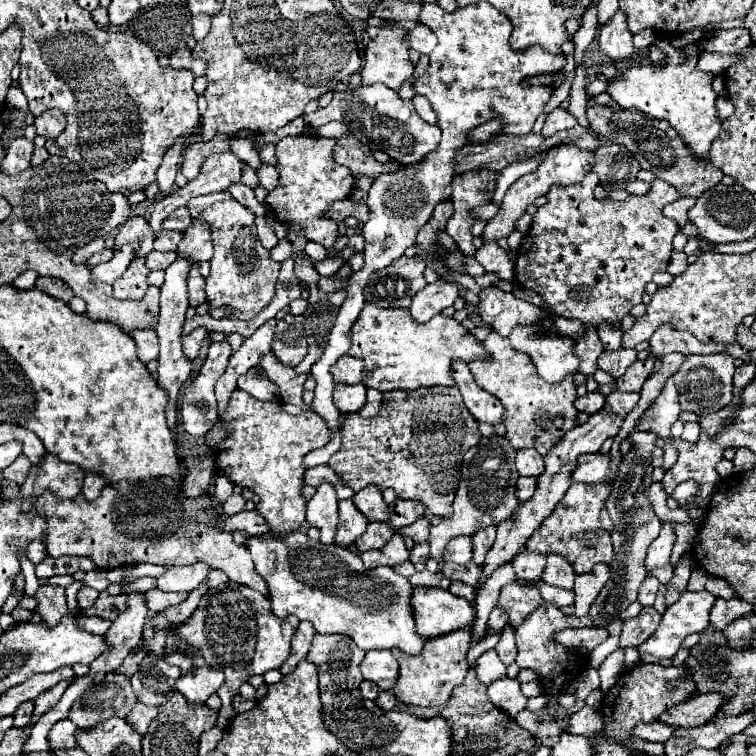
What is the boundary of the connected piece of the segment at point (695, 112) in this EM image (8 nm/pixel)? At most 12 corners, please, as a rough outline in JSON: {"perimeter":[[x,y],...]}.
{"perimeter":[[665,40],[663,68],[631,66],[607,92],[665,118],[697,160],[723,122],[713,76]]}

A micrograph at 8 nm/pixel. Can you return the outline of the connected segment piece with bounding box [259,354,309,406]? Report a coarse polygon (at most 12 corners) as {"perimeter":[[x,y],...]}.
{"perimeter":[[273,354],[259,364],[279,386],[283,402],[303,406],[309,374],[279,364]]}

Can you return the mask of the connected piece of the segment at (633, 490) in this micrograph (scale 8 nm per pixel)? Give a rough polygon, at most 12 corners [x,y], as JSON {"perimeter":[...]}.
{"perimeter":[[631,428],[605,506],[611,578],[591,604],[607,626],[637,600],[657,538],[647,490],[659,436]]}

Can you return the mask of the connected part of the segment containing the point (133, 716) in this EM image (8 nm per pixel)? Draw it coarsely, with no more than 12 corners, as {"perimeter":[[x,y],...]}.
{"perimeter":[[137,702],[127,722],[143,736],[157,716],[155,706]]}

